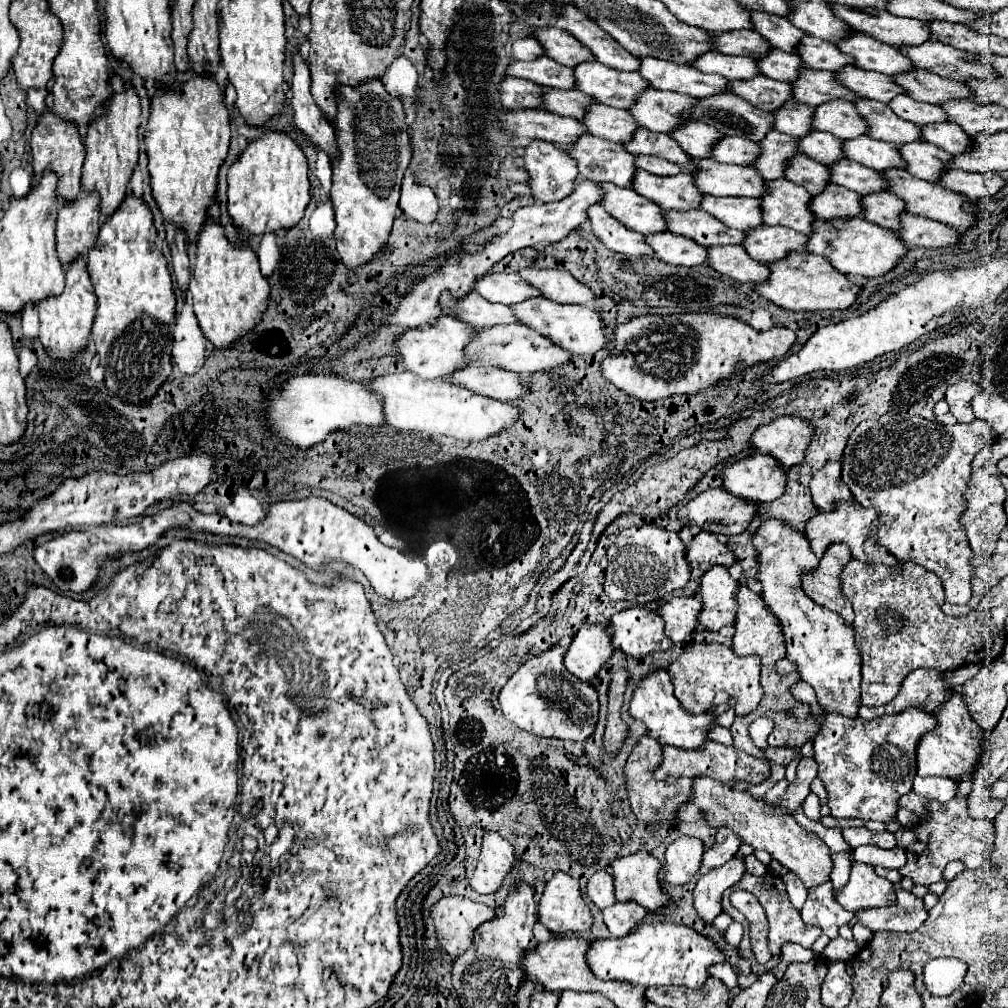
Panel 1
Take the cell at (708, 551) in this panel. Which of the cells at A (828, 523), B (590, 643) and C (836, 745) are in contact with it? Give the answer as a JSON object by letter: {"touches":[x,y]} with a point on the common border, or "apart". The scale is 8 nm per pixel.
{"A":"apart","B":"apart","C":"apart"}

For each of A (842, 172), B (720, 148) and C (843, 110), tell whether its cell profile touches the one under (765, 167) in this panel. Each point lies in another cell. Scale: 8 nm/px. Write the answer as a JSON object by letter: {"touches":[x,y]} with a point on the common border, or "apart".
{"A":"apart","B":{"touches":[758,153]},"C":"apart"}

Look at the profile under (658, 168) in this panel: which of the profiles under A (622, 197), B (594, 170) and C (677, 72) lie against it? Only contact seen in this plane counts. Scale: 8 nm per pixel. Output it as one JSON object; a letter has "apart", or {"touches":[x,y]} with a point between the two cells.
{"A":"apart","B":{"touches":[634,161]},"C":"apart"}

